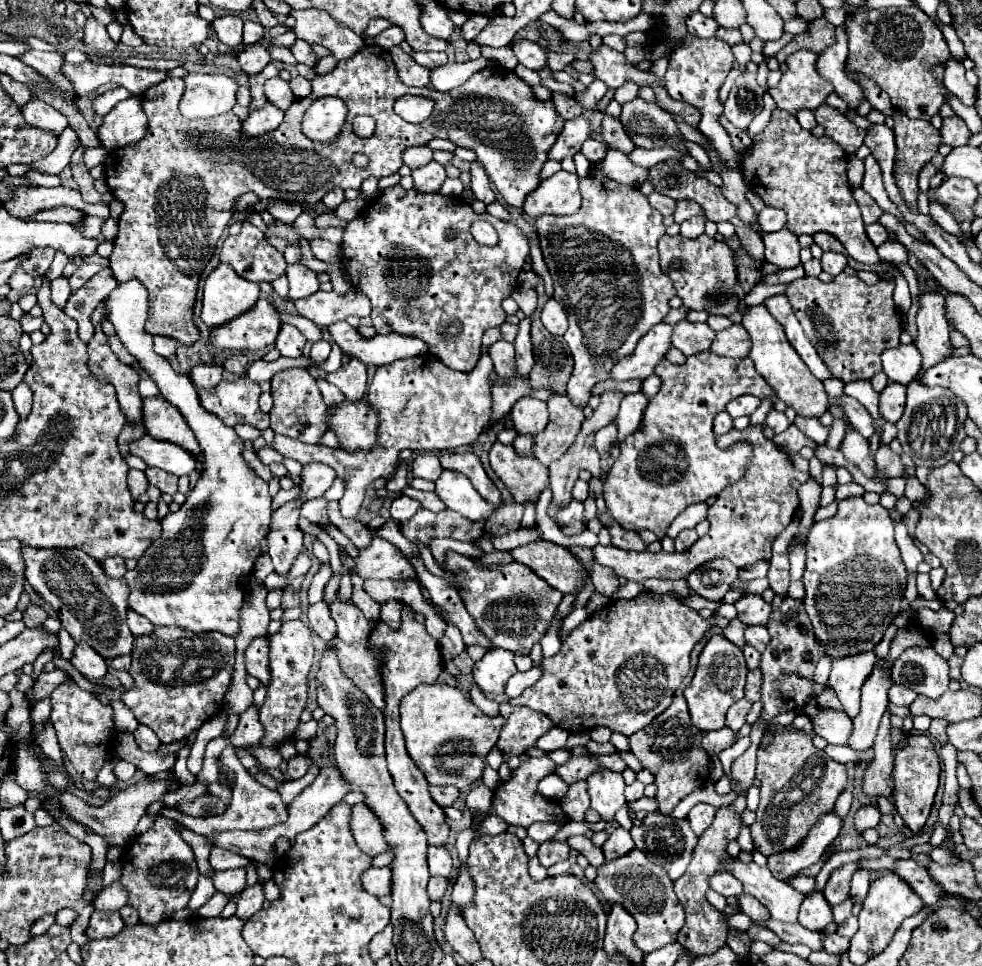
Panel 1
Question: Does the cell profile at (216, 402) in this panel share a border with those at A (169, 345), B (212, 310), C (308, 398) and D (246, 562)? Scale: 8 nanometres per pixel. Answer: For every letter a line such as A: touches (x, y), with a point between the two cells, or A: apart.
A: apart
B: apart
C: touches (269, 419)
D: touches (212, 412)

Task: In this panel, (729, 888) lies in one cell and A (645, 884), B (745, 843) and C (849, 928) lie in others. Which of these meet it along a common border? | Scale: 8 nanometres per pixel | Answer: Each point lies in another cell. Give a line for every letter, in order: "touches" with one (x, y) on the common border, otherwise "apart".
A: apart
B: apart
C: apart

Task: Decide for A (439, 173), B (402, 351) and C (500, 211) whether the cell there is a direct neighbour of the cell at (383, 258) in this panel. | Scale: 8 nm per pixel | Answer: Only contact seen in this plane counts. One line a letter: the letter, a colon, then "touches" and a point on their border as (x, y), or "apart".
A: touches (424, 192)
B: touches (407, 336)
C: touches (498, 218)

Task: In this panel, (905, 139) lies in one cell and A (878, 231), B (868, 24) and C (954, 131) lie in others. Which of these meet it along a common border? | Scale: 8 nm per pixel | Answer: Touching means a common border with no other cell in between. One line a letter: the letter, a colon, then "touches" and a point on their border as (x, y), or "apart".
A: apart
B: touches (912, 117)
C: touches (940, 137)

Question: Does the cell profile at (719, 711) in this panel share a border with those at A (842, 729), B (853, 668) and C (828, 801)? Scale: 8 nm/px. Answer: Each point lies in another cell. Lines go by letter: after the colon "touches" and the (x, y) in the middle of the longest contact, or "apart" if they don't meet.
A: apart
B: apart
C: apart

